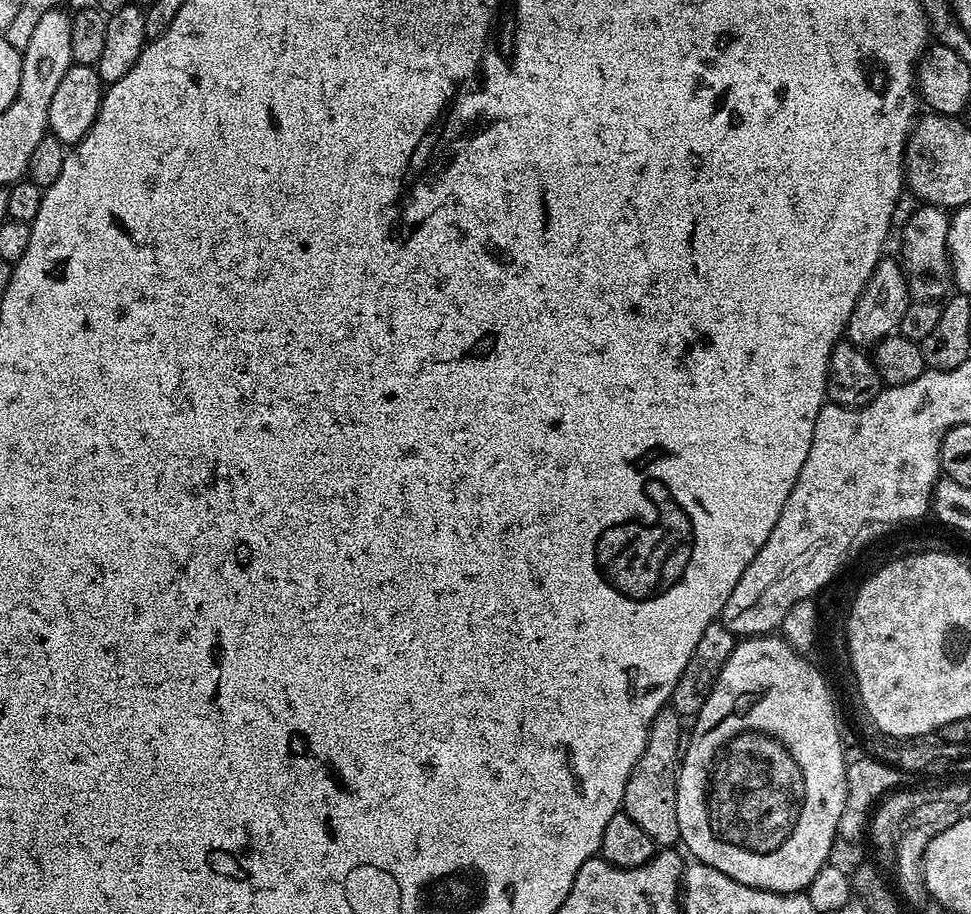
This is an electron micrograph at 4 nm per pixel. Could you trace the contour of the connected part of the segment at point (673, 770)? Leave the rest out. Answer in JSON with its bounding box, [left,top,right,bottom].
[622,706,682,850]

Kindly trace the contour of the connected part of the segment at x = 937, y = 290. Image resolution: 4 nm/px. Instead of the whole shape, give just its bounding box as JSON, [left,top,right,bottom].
[898,206,953,301]

